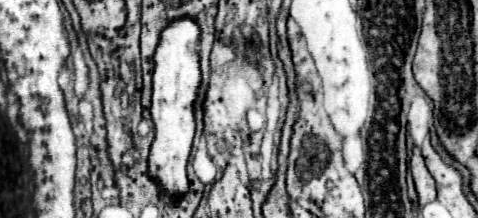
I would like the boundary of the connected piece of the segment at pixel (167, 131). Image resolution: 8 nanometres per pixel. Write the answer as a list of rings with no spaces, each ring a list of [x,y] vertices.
[[[182,18],[168,24],[160,36],[158,50],[154,54],[154,92],[152,92],[152,120],[154,142],[150,146],[148,176],[160,186],[164,196],[182,198],[188,192],[186,164],[194,138],[194,100],[200,86],[200,64],[196,44],[200,40],[200,28],[194,20]]]

